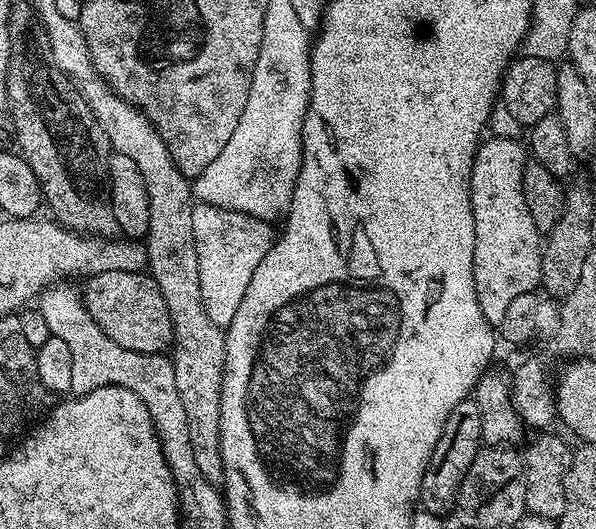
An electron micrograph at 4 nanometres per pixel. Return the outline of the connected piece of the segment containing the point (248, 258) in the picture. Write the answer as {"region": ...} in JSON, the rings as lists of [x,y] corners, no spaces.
{"region":[[[208,203],[194,204],[193,237],[199,258],[201,297],[205,313],[209,313],[211,320],[219,327],[226,329],[233,317],[237,317],[237,309],[241,309],[241,301],[245,301],[245,289],[249,289],[249,281],[253,281],[257,265],[265,261],[265,253],[269,253],[271,248],[271,227],[272,224],[266,219],[249,217],[245,213]]]}

